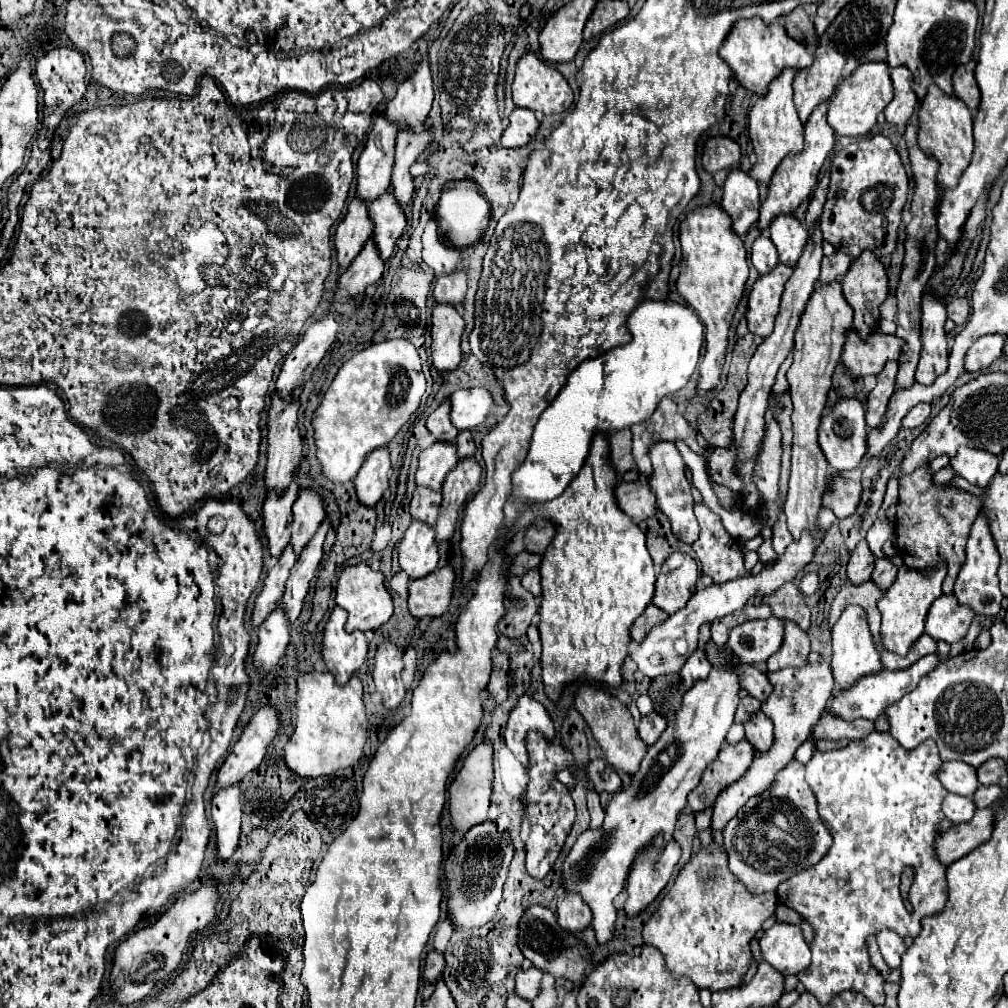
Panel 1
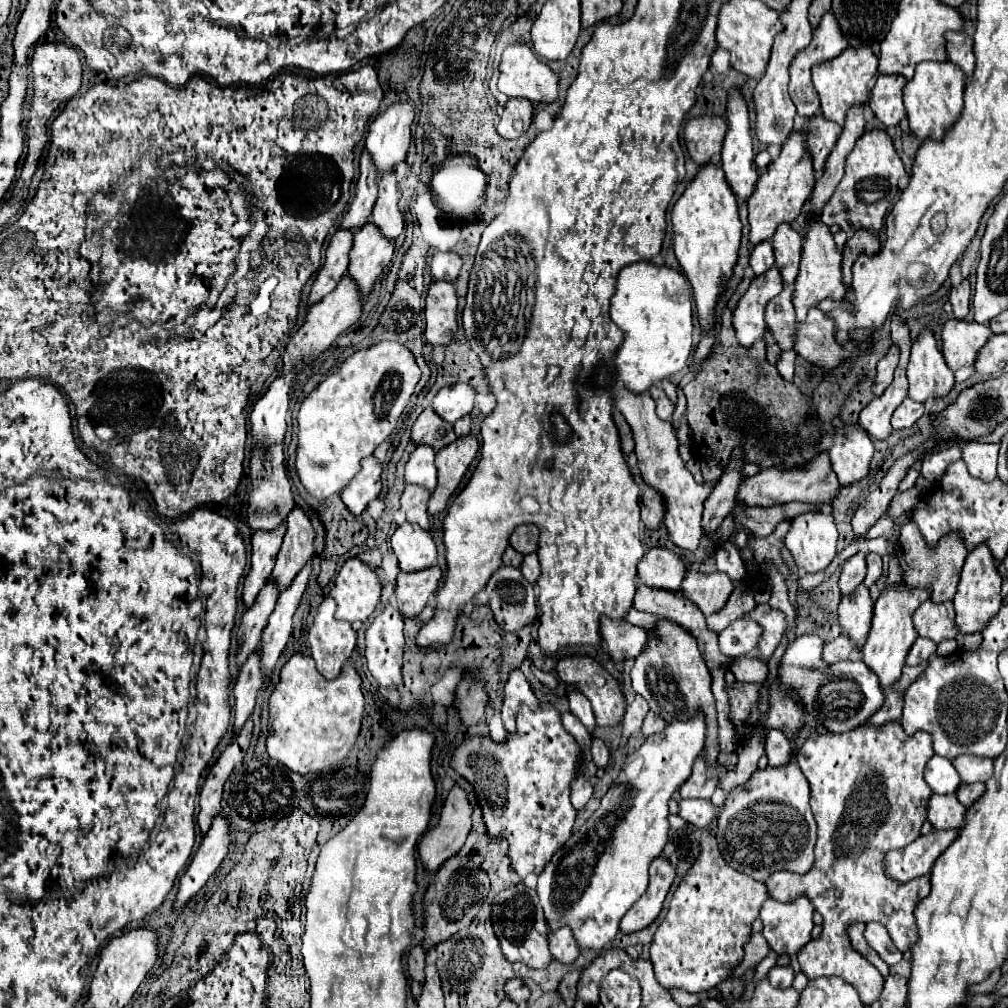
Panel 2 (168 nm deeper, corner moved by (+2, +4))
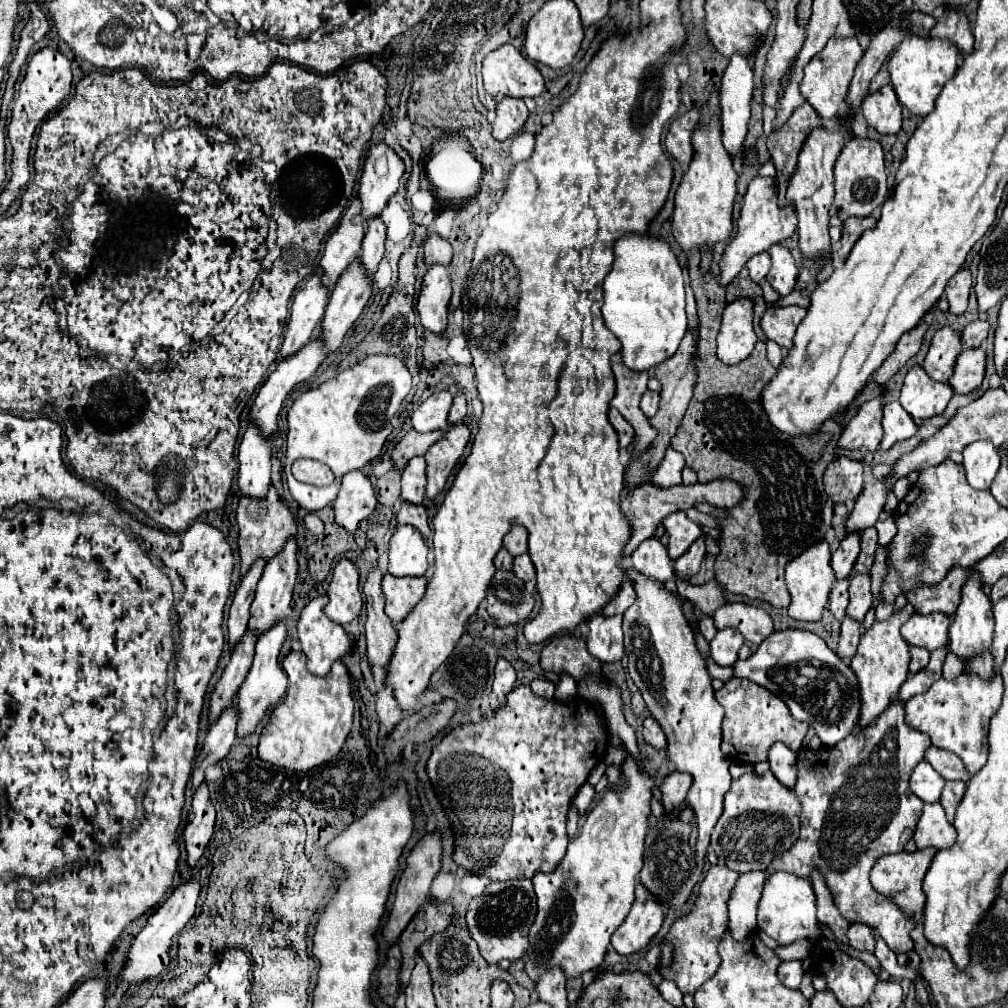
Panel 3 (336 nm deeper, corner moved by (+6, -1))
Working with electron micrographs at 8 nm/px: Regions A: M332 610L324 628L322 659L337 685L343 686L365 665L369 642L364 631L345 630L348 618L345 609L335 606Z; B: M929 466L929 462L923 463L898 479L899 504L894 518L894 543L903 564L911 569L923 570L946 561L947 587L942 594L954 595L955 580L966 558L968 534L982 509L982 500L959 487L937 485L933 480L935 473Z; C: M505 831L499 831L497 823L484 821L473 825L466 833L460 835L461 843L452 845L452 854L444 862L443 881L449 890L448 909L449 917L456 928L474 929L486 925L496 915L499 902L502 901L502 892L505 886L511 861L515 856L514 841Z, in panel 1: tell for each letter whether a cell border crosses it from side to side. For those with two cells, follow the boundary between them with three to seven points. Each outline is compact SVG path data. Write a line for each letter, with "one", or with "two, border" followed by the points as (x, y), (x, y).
A: one
B: one
C: one

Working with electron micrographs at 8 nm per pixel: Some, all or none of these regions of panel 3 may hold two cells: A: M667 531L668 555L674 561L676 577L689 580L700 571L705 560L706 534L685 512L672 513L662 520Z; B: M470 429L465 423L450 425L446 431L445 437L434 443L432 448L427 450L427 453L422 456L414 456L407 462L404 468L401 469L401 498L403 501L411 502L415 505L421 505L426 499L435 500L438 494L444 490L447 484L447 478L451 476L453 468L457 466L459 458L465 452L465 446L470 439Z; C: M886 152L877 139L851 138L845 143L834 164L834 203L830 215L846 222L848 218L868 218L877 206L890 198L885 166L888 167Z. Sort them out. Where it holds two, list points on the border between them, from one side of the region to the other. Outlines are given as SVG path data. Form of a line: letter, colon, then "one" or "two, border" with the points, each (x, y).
A: two, border (702, 533), (687, 548), (674, 561)
B: two, border (424, 456), (426, 463), (426, 496)
C: one

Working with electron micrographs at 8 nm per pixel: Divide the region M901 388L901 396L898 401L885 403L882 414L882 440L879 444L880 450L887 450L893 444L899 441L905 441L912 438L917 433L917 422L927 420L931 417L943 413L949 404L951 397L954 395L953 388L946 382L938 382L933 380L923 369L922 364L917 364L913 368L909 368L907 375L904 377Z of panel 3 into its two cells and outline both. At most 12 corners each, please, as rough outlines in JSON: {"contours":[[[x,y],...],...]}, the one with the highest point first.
{"contours":[[[922,364],[909,368],[898,402],[916,422],[943,413],[954,395]],[[898,401],[885,403],[880,450],[912,438],[918,425]]]}

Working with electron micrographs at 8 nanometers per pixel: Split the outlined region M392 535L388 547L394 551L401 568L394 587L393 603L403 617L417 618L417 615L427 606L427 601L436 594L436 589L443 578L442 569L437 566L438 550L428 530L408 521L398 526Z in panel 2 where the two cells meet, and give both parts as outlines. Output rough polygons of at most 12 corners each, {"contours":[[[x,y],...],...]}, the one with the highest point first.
{"contours":[[[405,521],[388,547],[401,572],[437,566],[428,530]],[[439,566],[399,572],[393,598],[403,617],[417,618],[436,594]]]}

